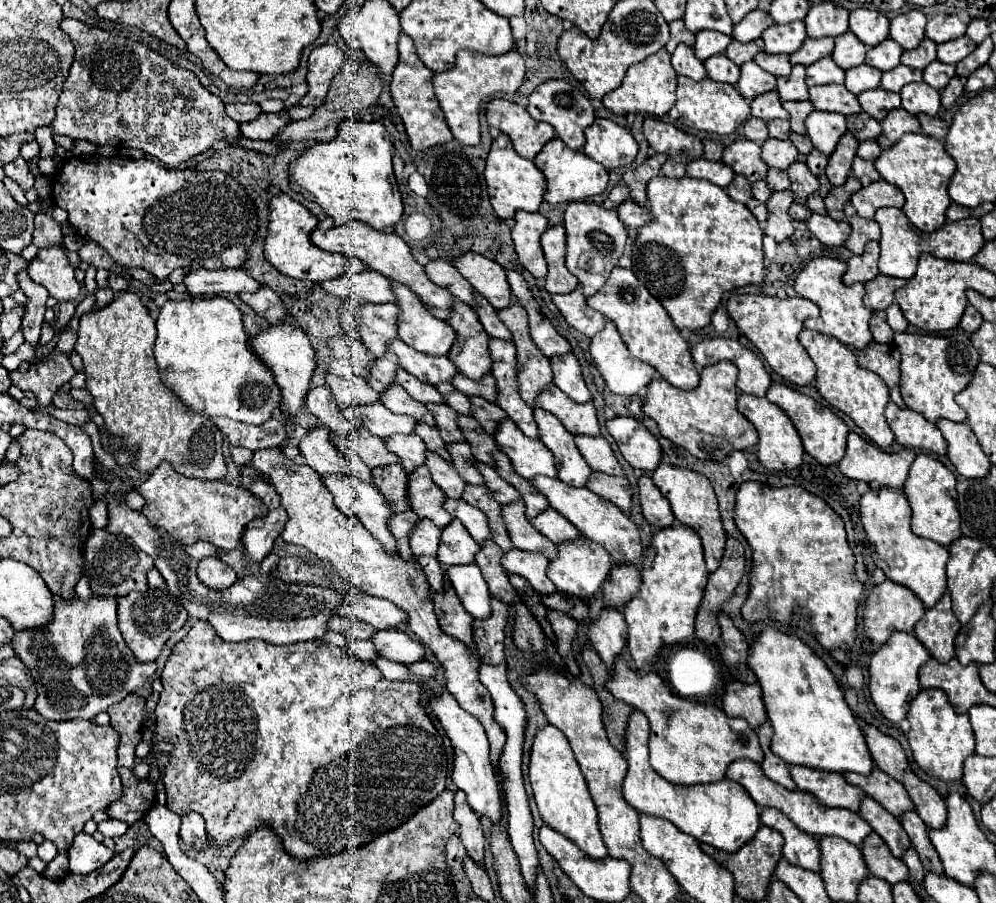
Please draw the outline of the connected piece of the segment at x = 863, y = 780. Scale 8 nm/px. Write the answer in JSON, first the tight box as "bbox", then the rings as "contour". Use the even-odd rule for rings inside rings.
{"bbox":[845,767,915,817],"contour":[[[877,767],[867,777],[855,775],[855,773],[853,775],[845,773],[845,779],[847,779],[847,783],[851,783],[855,787],[861,787],[871,799],[881,803],[895,817],[901,817],[903,813],[915,809],[915,805],[913,805],[911,797],[907,795],[905,787]]]}

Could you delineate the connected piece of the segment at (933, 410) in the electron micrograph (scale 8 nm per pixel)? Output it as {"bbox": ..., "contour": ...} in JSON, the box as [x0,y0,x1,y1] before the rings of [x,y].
{"bbox":[895,331,979,423],"contour":[[[963,331],[949,337],[895,333],[895,345],[901,353],[901,397],[905,405],[933,423],[941,417],[955,423],[967,421],[967,413],[955,403],[955,395],[969,385],[979,363],[979,353],[969,335]]]}

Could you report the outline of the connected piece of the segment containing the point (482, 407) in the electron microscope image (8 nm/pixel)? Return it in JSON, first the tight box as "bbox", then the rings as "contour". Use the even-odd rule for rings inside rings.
{"bbox":[471,397,507,435],"contour":[[[471,397],[471,405],[475,409],[473,417],[483,425],[483,429],[489,433],[489,435],[495,435],[497,433],[497,427],[503,419],[507,419],[507,413],[503,413],[503,409],[499,409],[499,405],[495,403],[489,403],[489,401],[483,401],[479,397]]]}

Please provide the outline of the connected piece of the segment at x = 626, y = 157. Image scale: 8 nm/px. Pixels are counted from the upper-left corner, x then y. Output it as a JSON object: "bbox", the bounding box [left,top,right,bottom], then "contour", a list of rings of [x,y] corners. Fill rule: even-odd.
{"bbox":[583,117,639,169],"contour":[[[597,117],[585,129],[585,137],[587,143],[583,147],[583,153],[587,153],[593,161],[601,163],[605,169],[629,165],[639,151],[633,135],[611,119]]]}

